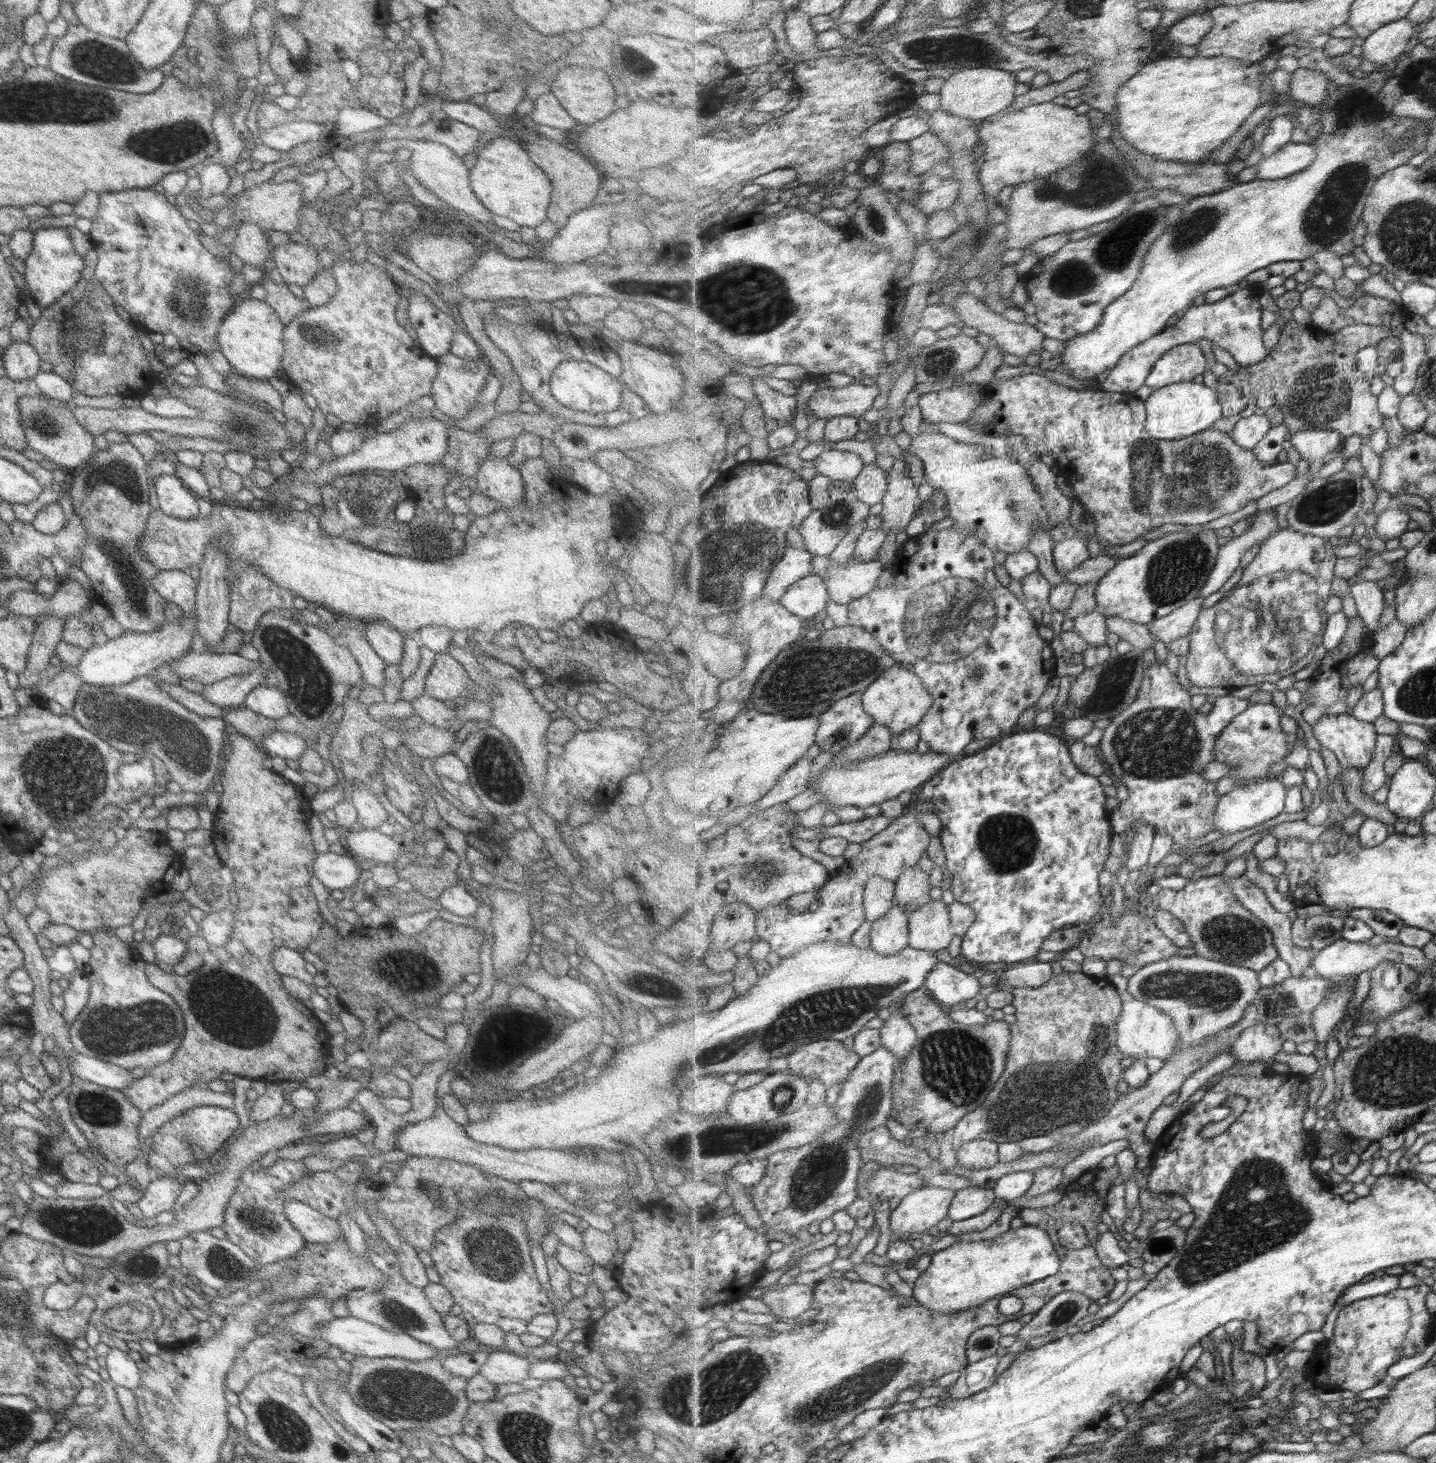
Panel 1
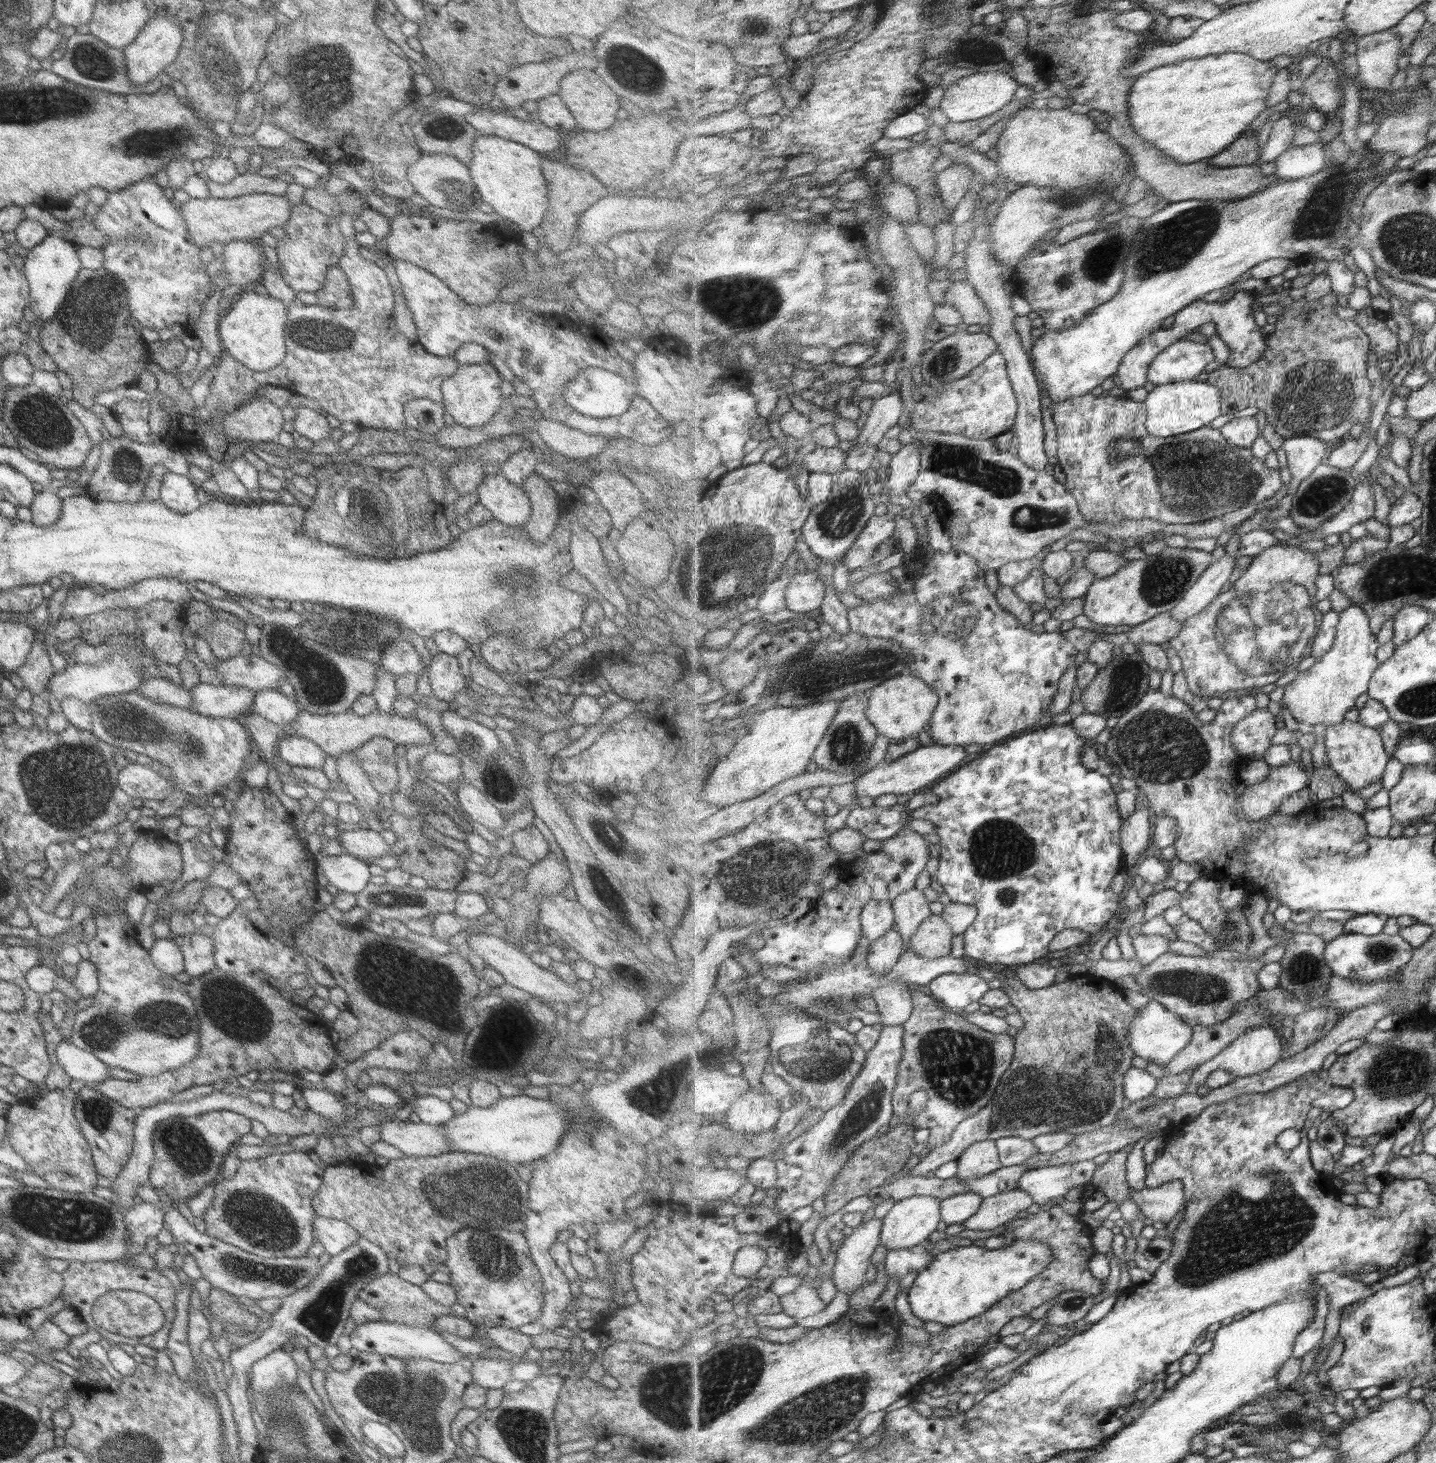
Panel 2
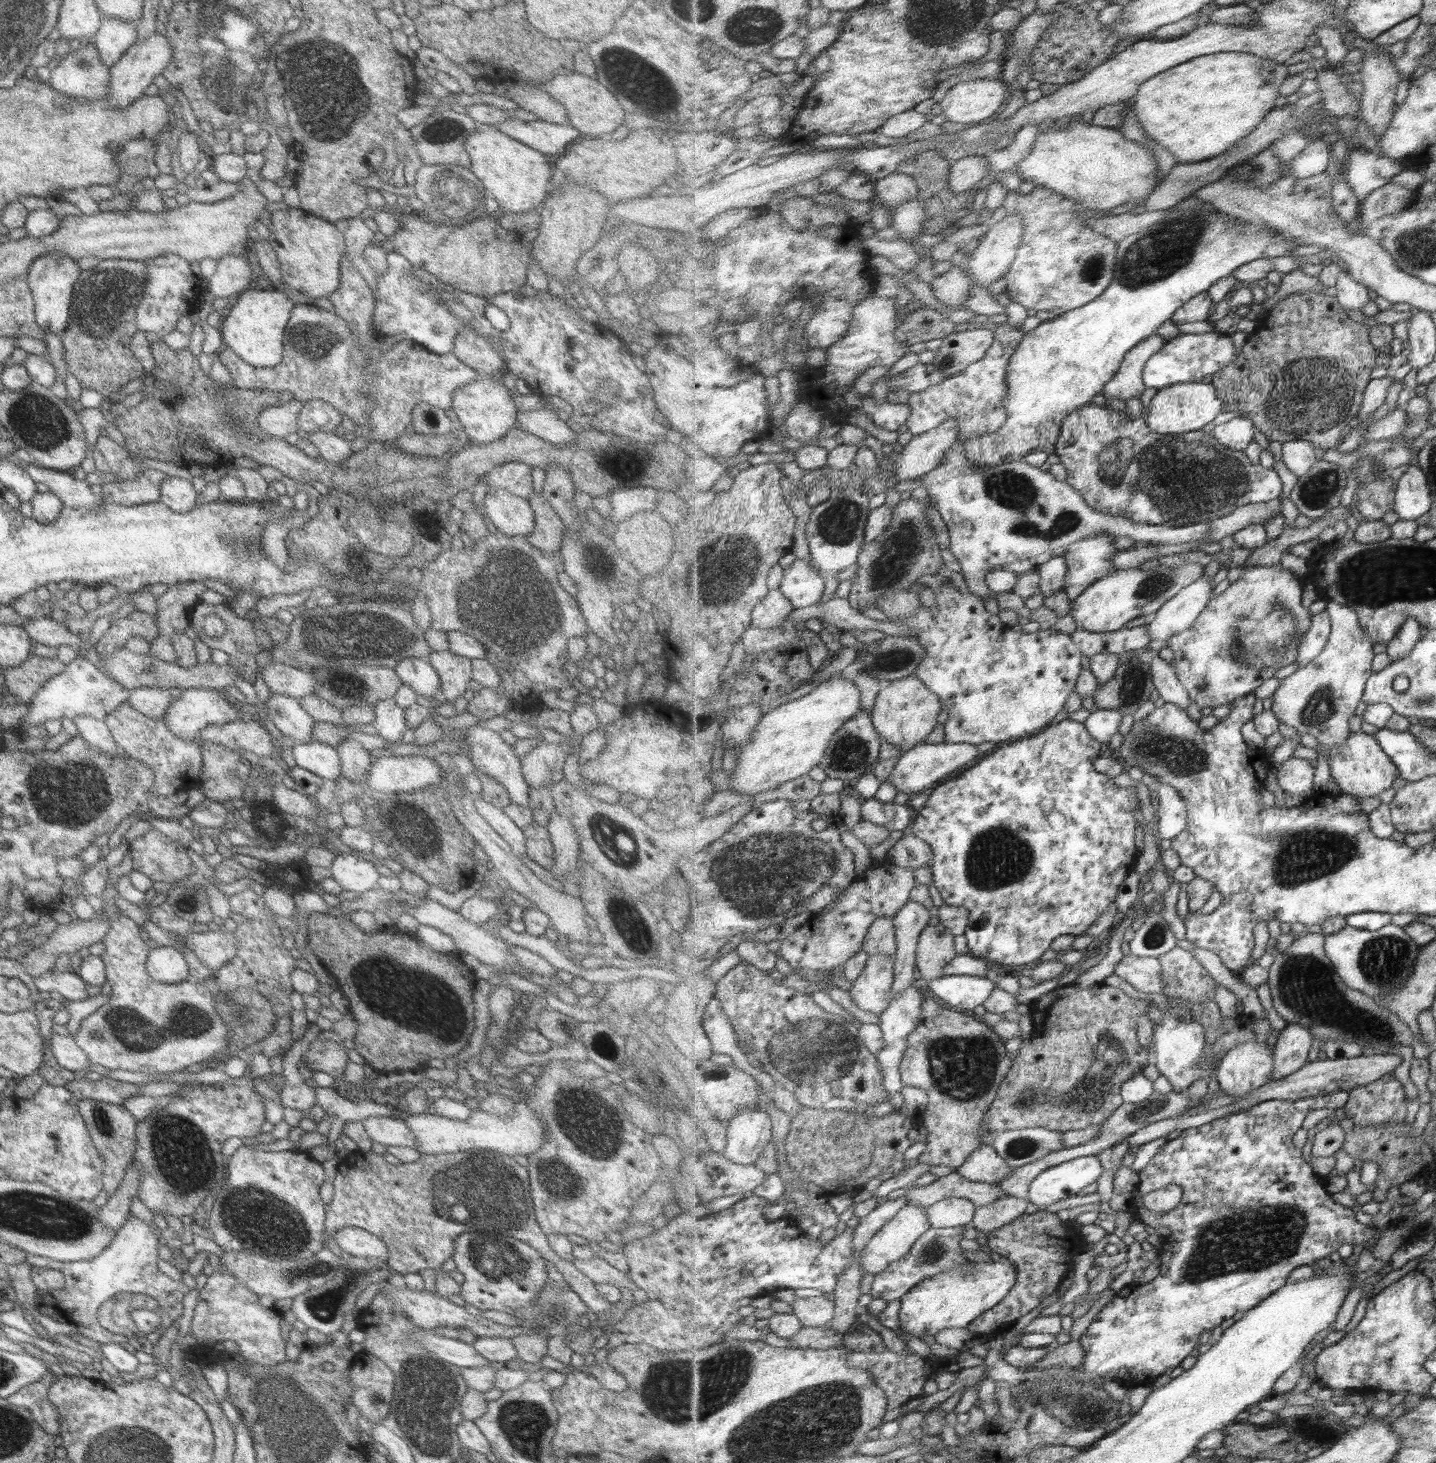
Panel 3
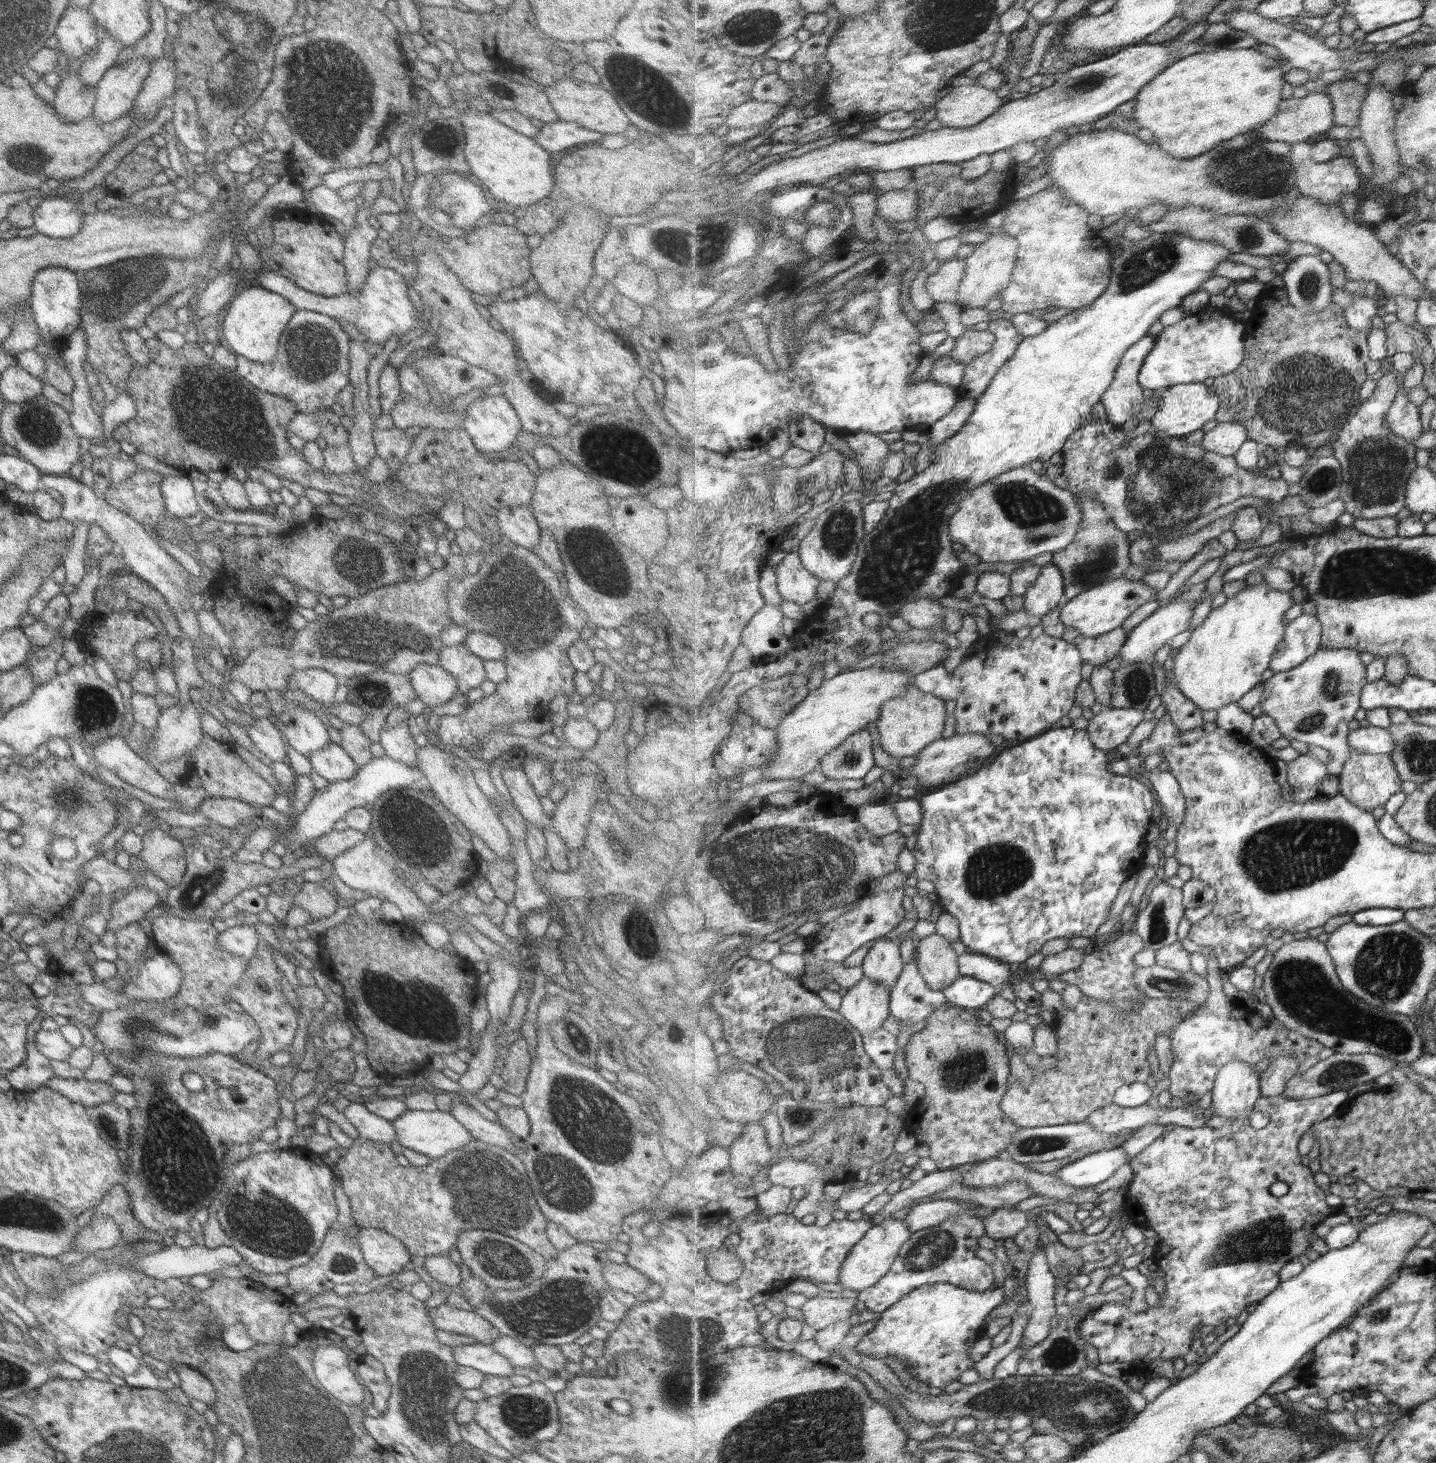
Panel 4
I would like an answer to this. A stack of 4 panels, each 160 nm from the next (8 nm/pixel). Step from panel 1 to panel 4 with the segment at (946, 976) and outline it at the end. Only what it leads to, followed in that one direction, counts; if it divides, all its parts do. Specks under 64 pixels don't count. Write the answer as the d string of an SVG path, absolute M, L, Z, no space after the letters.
M971 976L958 978L949 988L943 990L951 1004L964 1009L978 1011L994 1000L999 988L990 982Z

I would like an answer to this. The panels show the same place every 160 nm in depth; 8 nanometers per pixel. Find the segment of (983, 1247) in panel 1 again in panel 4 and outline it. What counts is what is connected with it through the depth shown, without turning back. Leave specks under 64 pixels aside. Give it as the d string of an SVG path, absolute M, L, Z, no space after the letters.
M954 1284L923 1285L922 1288L907 1294L906 1297L891 1306L890 1310L880 1315L879 1320L871 1331L868 1331L855 1346L861 1354L868 1354L871 1358L885 1361L886 1358L897 1360L910 1369L915 1380L926 1386L947 1388L951 1382L959 1380L963 1372L973 1370L975 1362L969 1356L969 1350L974 1342L981 1340L985 1335L986 1321L989 1315L1005 1302L1005 1292L1002 1287L993 1285L989 1291L967 1291L962 1286Z

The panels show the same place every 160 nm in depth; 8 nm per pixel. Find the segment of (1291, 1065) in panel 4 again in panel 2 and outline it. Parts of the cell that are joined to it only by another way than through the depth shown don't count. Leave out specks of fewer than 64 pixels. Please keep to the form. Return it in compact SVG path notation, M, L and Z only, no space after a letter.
M1321 1007L1309 1009L1303 1014L1294 1017L1295 1024L1292 1026L1292 1037L1285 1041L1283 1056L1291 1058L1304 1050L1307 1050L1316 1040L1321 1039L1321 1032L1331 1017L1332 1010Z

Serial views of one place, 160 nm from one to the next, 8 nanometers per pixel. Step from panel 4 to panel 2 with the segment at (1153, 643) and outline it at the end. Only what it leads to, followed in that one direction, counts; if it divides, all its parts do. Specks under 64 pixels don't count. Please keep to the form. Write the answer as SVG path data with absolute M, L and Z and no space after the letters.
M1239 552L1231 557L1225 555L1217 559L1199 580L1184 594L1181 602L1170 610L1175 620L1185 620L1203 612L1223 592L1223 584L1233 574L1233 564L1239 557Z

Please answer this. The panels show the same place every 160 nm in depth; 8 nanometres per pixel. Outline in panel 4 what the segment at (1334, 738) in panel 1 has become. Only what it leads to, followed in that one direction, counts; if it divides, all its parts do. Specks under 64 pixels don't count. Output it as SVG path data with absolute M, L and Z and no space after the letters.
M1353 751L1351 759L1343 767L1344 769L1338 777L1339 793L1367 812L1375 810L1377 806L1384 806L1394 794L1402 790L1404 780L1400 777L1390 755L1361 754L1359 751Z

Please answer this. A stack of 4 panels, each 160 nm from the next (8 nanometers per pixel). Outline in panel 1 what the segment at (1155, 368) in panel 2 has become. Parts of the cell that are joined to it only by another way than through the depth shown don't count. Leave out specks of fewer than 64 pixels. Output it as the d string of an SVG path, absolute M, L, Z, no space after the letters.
M1196 343L1177 346L1155 363L1146 385L1154 390L1178 382L1191 382L1206 371L1207 364L1209 360L1205 352Z

